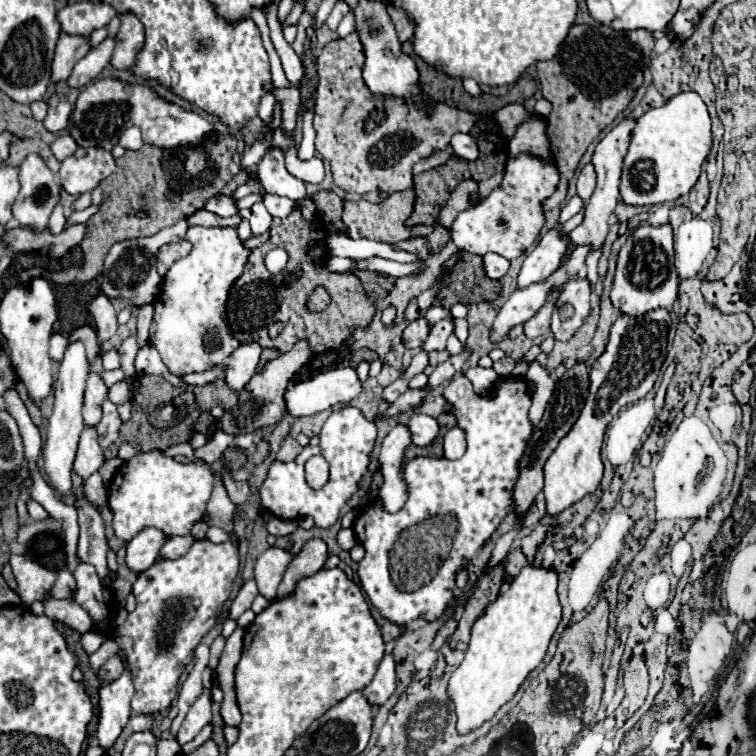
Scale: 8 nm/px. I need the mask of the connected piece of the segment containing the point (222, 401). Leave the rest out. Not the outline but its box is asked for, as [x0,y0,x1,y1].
[193,380,238,412]

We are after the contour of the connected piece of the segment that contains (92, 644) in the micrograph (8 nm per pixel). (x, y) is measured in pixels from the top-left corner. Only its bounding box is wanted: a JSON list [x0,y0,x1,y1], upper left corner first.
[81,632,103,654]

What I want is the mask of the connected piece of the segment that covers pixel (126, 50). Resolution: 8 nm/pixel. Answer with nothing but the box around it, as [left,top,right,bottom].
[111,12,145,70]

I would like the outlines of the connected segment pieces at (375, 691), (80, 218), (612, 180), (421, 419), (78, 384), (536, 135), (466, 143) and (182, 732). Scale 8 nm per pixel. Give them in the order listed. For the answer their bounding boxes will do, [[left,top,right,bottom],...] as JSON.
[[363,654,395,706],[65,206,99,228],[563,120,635,262],[409,414,439,446],[43,342,89,496],[509,118,553,162],[449,134,479,160],[177,692,211,746]]

